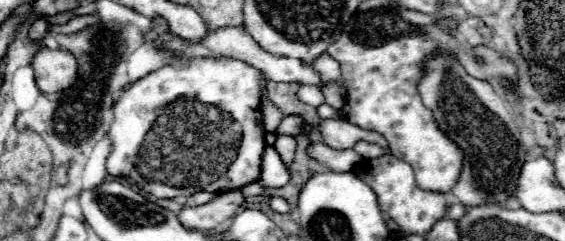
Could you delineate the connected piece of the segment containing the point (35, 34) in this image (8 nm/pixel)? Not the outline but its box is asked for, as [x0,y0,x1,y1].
[30,17,48,39]

